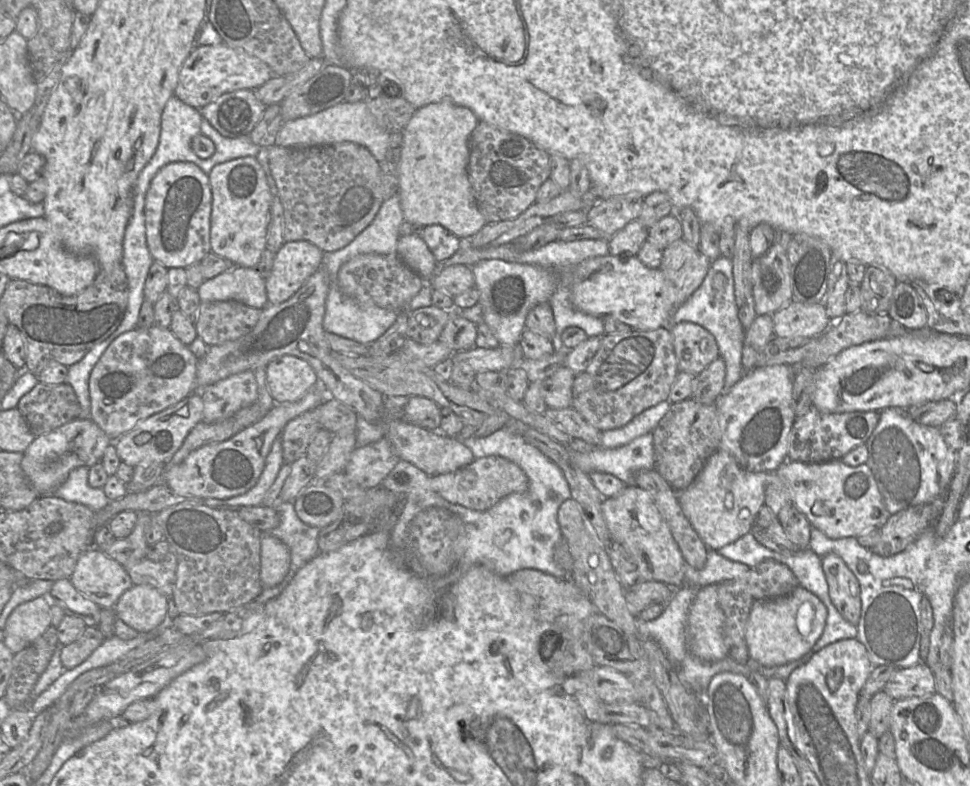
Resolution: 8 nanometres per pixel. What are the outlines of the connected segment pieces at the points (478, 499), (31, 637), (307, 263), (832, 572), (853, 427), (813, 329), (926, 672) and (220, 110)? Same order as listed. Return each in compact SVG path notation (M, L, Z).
M487 456L476 458L454 472L430 476L430 486L450 503L471 510L485 511L510 494L525 492L528 489L528 478L512 461L500 456Z
M39 596L18 605L9 615L3 628L5 644L15 655L29 646L52 625L51 603L47 596Z
M308 241L284 242L275 253L270 275L265 279L268 305L279 305L294 295L323 265L324 253Z
M829 553L821 561L831 602L846 621L857 626L861 614L858 580L837 554Z
M814 406L796 417L789 434L787 459L801 463L820 463L842 459L853 448L865 444L878 424L880 411L822 412Z
M792 300L772 315L775 337L817 337L832 324L822 302L806 304Z
M921 661L910 668L897 669L883 691L893 700L931 696L936 693L935 676L931 668Z
M241 89L222 94L199 109L199 112L219 134L226 138L236 138L253 130L265 108L254 90Z

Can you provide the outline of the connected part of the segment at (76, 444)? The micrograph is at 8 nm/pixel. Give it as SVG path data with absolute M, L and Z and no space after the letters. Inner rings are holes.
M77 418L48 434L35 437L23 452L21 467L39 495L49 495L66 481L73 469L91 467L100 462L105 449L112 443L114 442L91 418Z

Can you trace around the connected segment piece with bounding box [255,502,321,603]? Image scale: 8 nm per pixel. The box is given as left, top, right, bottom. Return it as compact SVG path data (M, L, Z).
M277 502L274 508L280 515L280 524L264 533L279 538L289 547L291 564L287 575L279 585L262 590L255 599L260 603L267 603L279 596L296 573L320 553L317 540L321 529L301 521L296 514L294 502Z

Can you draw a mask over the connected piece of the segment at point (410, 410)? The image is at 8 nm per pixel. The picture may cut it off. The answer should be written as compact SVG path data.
M411 396L403 400L402 418L408 423L432 431L440 425L441 408L428 398Z

